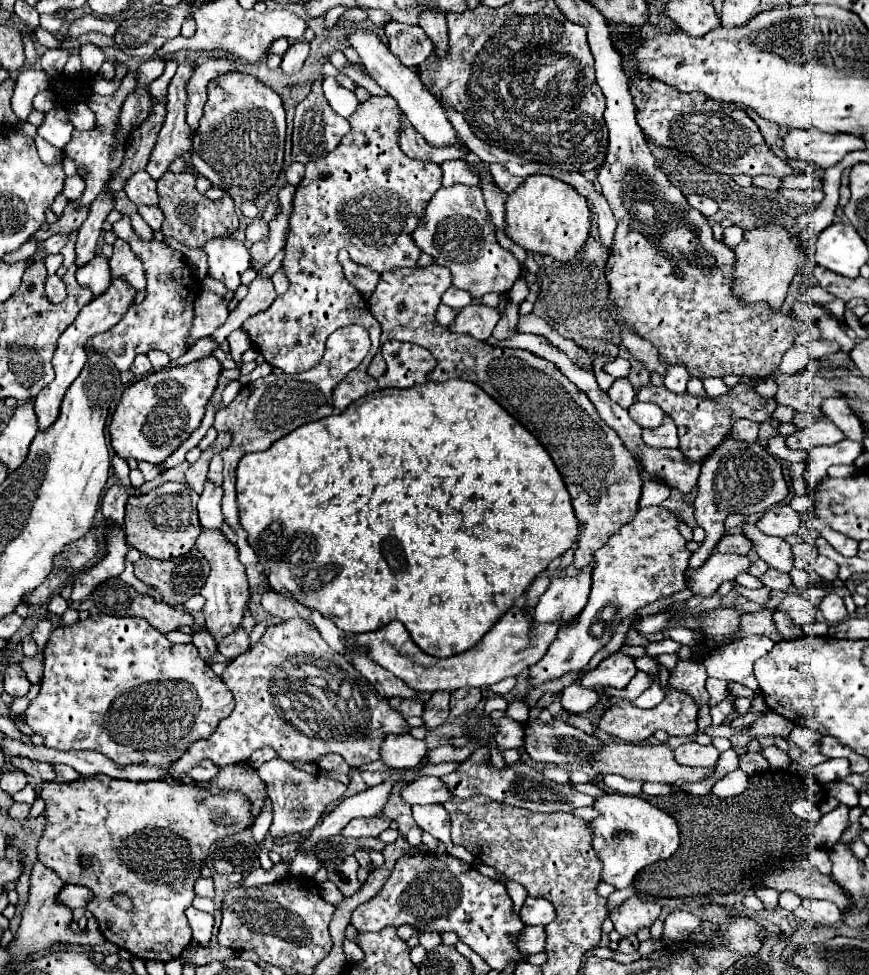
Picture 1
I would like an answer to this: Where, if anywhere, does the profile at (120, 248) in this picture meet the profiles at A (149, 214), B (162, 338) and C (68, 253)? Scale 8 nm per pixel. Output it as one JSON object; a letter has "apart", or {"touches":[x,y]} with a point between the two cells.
{"A":"apart","B":{"touches":[138,259]},"C":"apart"}

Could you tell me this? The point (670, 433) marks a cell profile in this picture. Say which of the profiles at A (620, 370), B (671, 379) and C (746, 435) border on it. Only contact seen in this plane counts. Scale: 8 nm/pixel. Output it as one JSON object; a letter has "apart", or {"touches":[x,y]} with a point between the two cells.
{"A":"apart","B":"apart","C":"apart"}

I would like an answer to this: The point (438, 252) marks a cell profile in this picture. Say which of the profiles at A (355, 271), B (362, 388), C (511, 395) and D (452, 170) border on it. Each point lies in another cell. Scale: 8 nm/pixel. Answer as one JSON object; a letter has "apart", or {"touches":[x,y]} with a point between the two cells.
{"A":"apart","B":{"touches":[419,223]},"C":{"touches":[447,268]},"D":{"touches":[461,184]}}

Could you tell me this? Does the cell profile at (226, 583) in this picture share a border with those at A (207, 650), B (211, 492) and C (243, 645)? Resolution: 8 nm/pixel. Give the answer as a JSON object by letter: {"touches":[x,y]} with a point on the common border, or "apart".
{"A":{"touches":[211,635]},"B":{"touches":[211,530]},"C":{"touches":[236,628]}}

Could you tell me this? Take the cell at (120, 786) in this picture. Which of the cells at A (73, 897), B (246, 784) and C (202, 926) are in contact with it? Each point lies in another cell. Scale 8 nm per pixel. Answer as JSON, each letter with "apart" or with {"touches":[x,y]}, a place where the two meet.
{"A":{"touches":[86,887]},"B":{"touches":[227,791]},"C":{"touches":[188,922]}}

